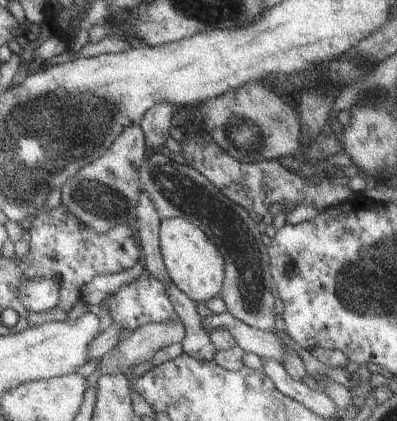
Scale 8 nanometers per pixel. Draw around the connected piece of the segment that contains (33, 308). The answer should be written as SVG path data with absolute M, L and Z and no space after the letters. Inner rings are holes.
M40 275L37 279L24 279L16 287L18 301L30 312L44 312L54 308L59 301L59 279Z

